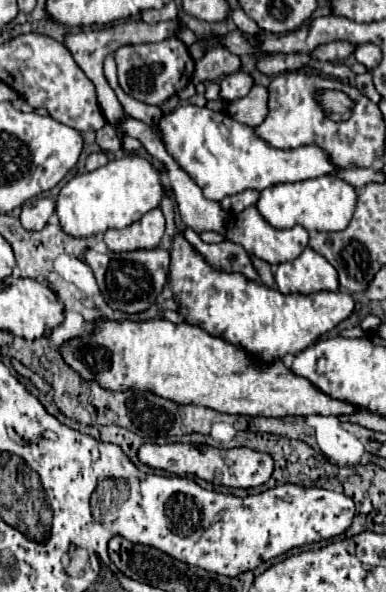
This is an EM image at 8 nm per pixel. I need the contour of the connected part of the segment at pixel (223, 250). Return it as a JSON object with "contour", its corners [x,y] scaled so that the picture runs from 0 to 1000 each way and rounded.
{"contour":[[[492,385],[477,389],[477,399],[518,429],[528,429],[534,443],[549,446],[554,453],[580,459],[627,459],[642,473],[668,473],[668,459],[653,449],[642,426],[622,412],[606,412],[596,405],[580,405],[570,412],[534,412]]]}

